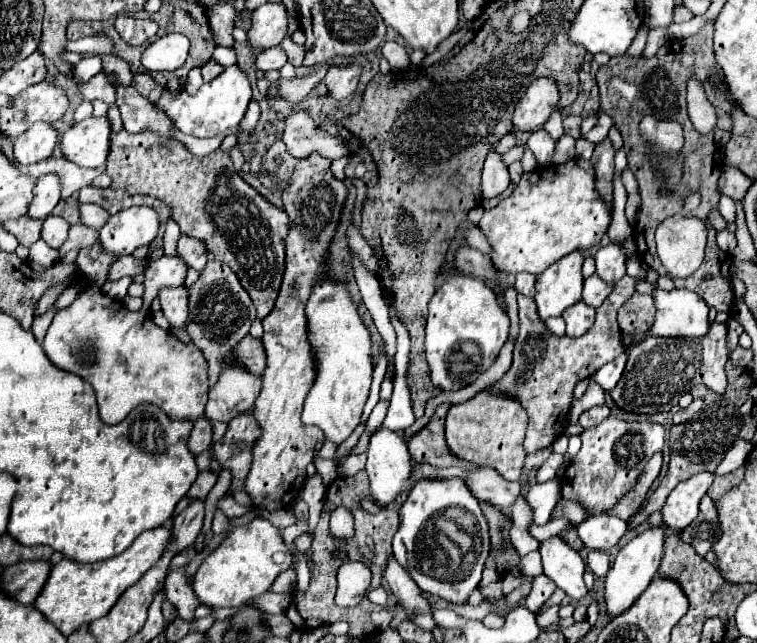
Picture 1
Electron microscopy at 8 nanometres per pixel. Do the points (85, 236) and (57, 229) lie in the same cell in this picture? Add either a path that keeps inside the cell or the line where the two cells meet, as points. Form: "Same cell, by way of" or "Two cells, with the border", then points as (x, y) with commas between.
Two cells, with the border (58, 249), (61, 248), (61, 246), (65, 243), (65, 240), (67, 240), (70, 225)

